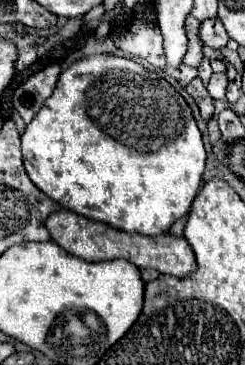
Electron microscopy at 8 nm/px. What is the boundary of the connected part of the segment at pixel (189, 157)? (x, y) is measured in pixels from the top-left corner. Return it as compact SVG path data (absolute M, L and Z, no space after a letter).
M88 55L60 75L54 95L22 133L22 155L28 177L52 201L138 235L160 235L188 213L200 191L206 161L200 129L184 97L160 75L116 55Z

